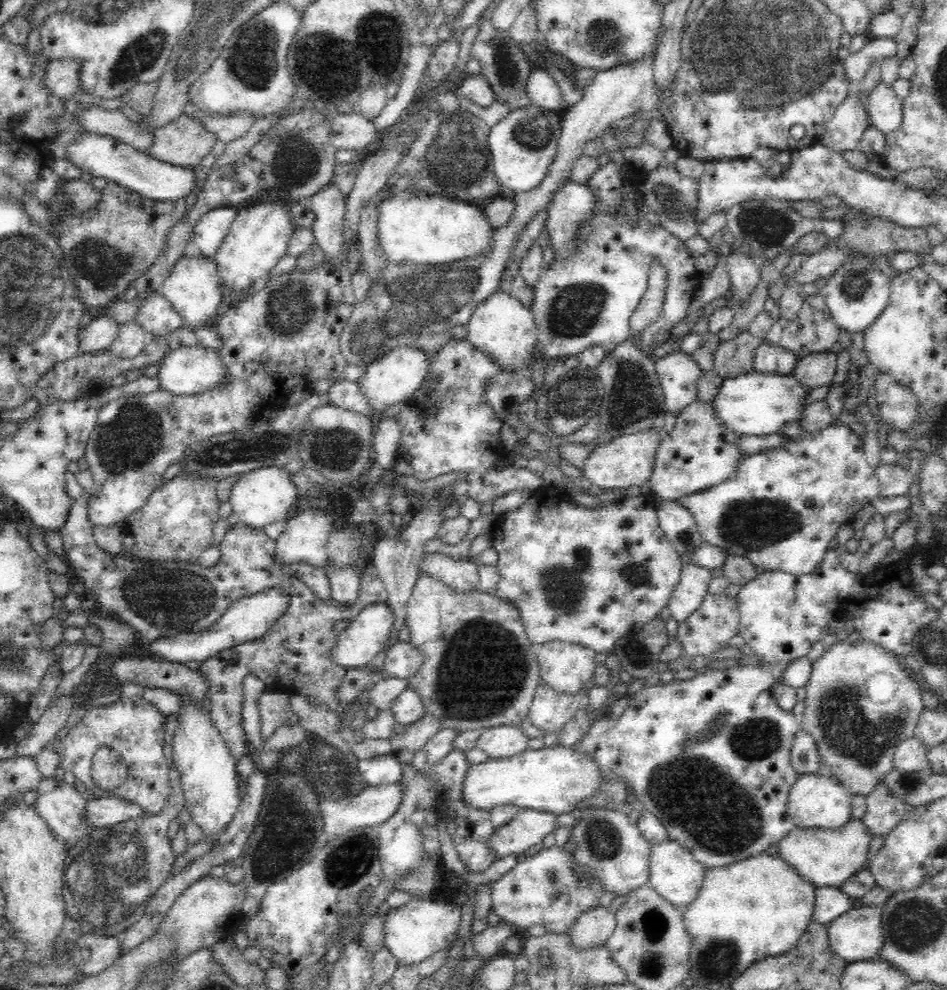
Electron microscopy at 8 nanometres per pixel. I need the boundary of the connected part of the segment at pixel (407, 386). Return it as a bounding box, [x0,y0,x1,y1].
[354,345,426,416]

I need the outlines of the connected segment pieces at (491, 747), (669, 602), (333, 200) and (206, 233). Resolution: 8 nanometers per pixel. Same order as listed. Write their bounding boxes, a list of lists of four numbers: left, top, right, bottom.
[[474,725,527,759],[666,562,710,620],[306,180,346,254],[191,207,238,255]]

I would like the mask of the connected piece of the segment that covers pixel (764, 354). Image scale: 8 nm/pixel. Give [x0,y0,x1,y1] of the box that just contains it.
[751,343,797,375]

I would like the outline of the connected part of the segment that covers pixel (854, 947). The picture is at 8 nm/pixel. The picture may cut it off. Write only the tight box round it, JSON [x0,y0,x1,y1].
[825,905,881,963]

